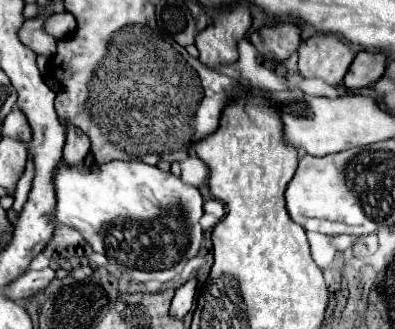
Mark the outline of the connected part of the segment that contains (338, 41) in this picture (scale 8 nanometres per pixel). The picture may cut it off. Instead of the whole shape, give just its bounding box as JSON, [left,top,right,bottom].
[299,33,357,85]

